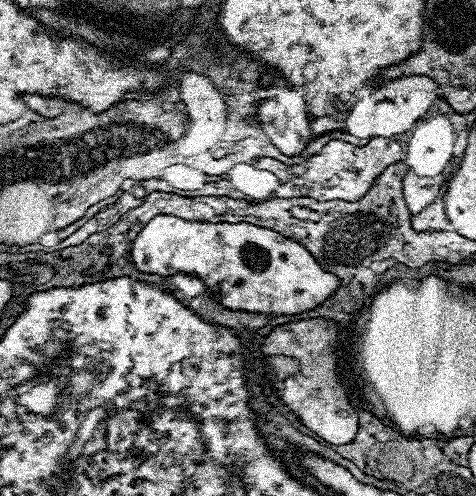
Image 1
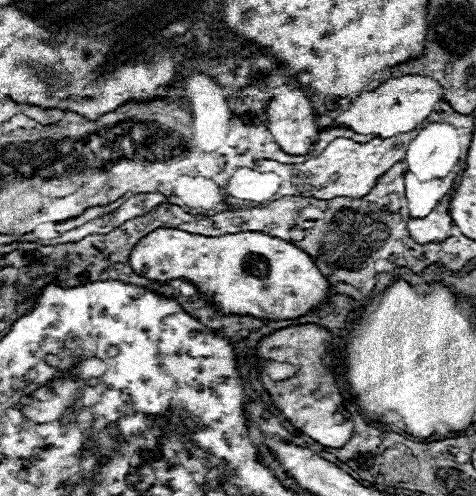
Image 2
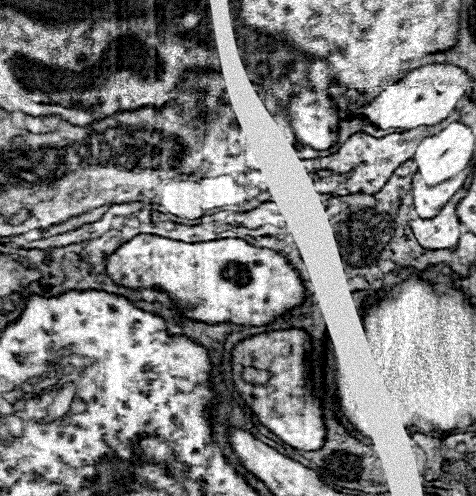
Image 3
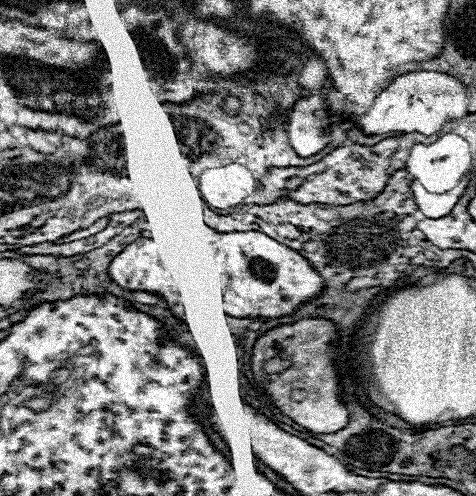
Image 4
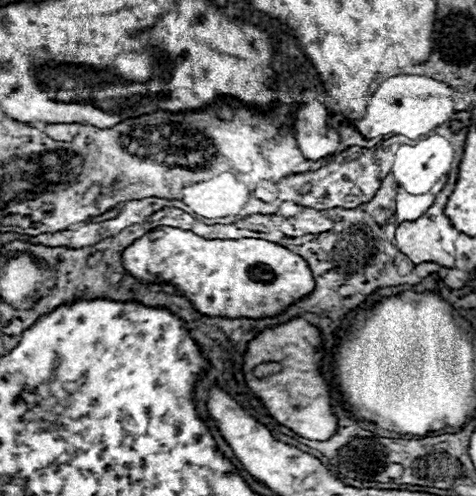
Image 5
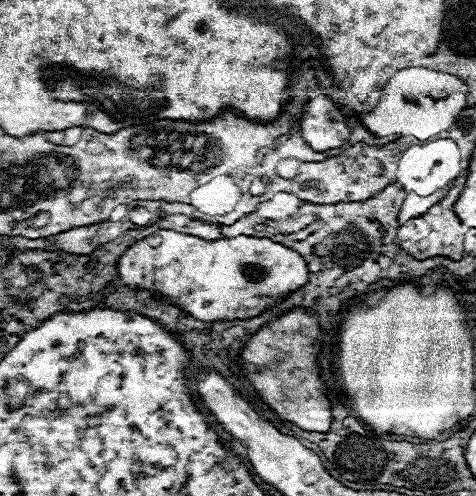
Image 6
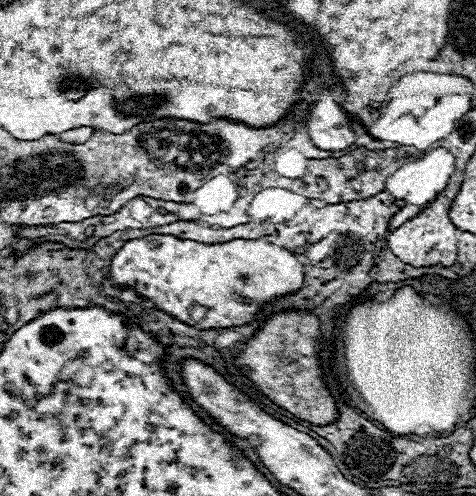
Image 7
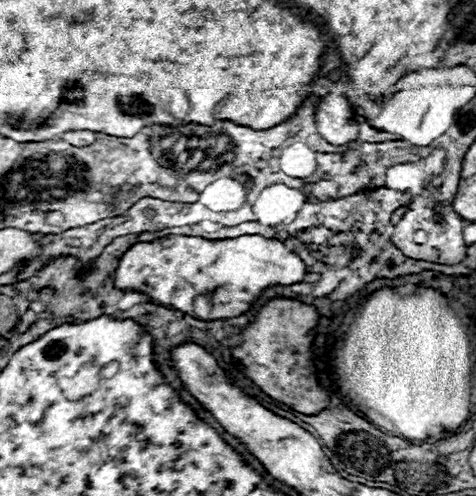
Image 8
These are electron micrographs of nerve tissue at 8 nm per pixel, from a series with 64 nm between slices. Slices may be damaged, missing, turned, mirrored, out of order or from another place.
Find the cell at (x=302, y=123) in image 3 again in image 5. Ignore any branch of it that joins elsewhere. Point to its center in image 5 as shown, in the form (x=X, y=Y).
(x=315, y=138)

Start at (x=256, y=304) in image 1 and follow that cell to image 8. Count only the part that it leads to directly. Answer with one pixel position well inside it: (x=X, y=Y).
(x=174, y=271)

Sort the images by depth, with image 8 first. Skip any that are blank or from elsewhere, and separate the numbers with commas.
8, 7, 6, 5, 4, 3, 2, 1

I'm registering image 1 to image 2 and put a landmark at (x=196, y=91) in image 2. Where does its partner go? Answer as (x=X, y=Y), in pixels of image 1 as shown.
(x=197, y=96)

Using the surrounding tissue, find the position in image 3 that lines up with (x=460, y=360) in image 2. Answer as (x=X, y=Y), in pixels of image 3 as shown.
(x=469, y=357)

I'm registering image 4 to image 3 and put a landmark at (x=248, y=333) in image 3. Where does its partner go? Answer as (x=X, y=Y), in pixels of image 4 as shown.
(x=273, y=325)

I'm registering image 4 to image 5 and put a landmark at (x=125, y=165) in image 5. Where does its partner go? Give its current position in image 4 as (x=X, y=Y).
(x=108, y=181)

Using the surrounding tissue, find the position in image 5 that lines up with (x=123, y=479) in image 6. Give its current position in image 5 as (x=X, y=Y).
(x=122, y=486)

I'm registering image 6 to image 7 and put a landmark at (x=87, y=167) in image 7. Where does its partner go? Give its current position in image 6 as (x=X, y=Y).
(x=82, y=174)

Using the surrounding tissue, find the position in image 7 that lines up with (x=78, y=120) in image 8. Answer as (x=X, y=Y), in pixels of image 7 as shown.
(x=80, y=121)

